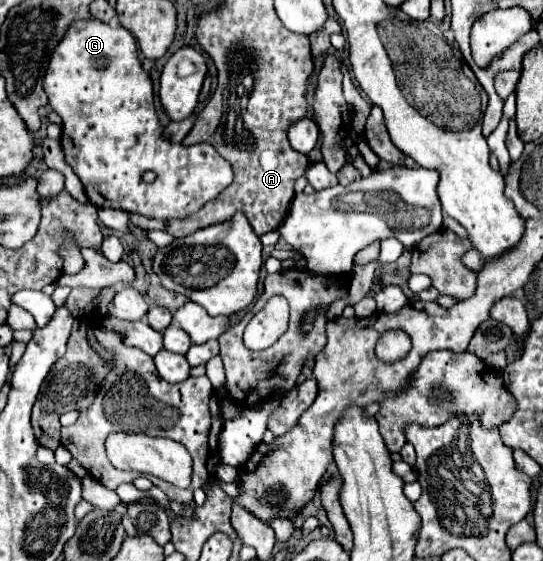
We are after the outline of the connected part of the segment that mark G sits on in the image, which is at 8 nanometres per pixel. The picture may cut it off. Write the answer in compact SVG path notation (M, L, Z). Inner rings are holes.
M90 18L68 28L64 40L60 40L48 64L44 90L52 110L62 116L66 126L66 130L62 126L60 138L66 160L82 180L86 196L96 208L138 212L142 216L160 220L184 220L198 212L208 200L216 198L232 182L230 162L218 156L210 144L196 144L186 148L184 144L168 142L162 136L164 126L158 122L152 78L142 68L134 36L122 26L110 26ZM146 170L154 170L158 174L152 184L142 180Z

